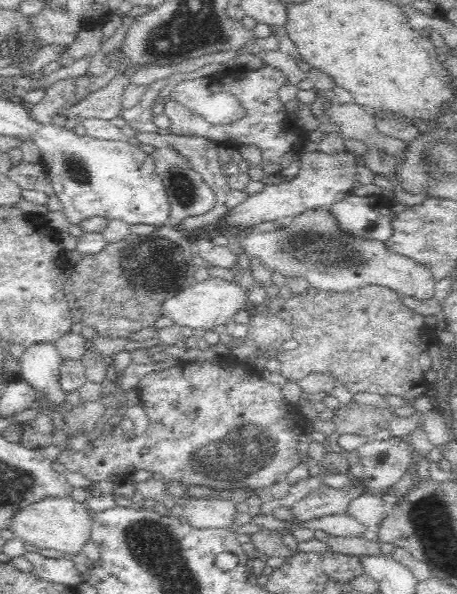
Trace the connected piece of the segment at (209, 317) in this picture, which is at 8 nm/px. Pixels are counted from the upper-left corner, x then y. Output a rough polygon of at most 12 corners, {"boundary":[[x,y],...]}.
{"boundary":[[191,280],[158,314],[208,330],[252,310],[237,281]]}

